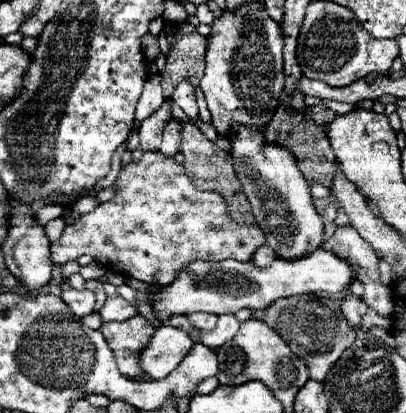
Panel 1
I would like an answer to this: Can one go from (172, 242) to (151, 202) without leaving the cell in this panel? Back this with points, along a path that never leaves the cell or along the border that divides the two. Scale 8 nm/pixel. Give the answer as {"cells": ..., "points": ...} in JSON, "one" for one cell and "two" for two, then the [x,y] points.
{"cells":"one","points":[[161,241]]}

